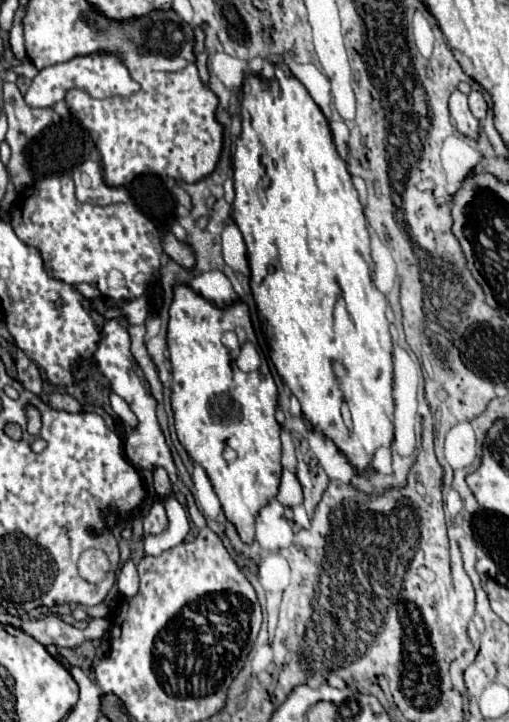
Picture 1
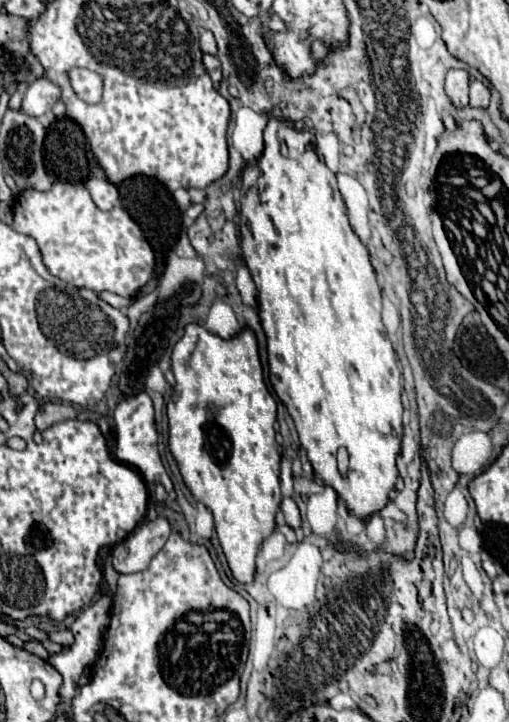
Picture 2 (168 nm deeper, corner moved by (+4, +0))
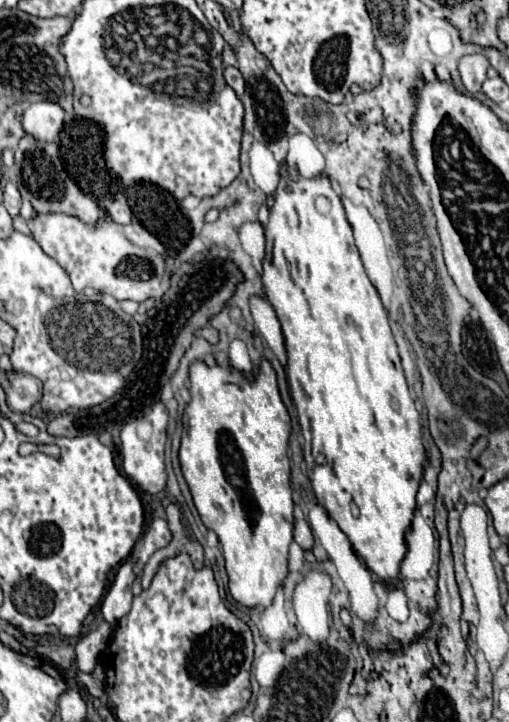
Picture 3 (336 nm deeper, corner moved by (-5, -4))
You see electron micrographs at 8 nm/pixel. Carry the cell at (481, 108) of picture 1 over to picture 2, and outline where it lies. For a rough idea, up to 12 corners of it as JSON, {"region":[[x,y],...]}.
{"region":[[471,82],[471,106],[487,108],[491,90],[483,82]]}

